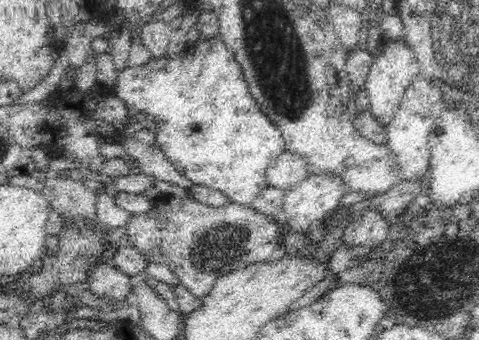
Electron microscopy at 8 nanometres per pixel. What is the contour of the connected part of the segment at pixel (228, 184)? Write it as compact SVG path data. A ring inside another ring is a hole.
M204 47L194 53L181 51L170 59L164 56L152 58L146 65L124 68L118 75L116 95L134 113L144 112L156 122L155 140L158 146L186 179L192 184L210 187L222 192L230 203L250 205L254 198L267 188L266 169L270 162L285 150L282 132L262 113L254 101L243 69L236 62L235 55L226 53L226 47ZM204 59L212 61L212 69L202 69Z

